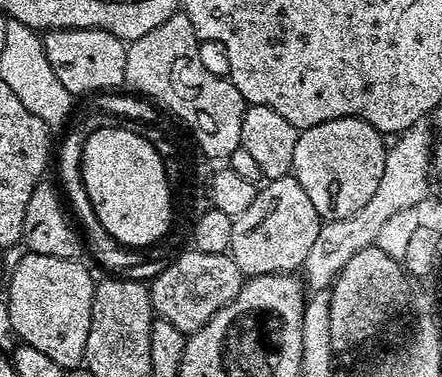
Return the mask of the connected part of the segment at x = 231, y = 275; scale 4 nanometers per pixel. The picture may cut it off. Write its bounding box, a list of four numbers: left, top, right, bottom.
[150,247,245,335]

